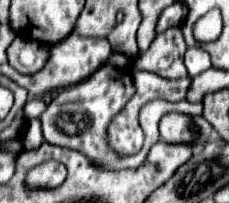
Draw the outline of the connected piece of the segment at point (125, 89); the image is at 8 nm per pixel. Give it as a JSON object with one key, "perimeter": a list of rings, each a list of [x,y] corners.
{"perimeter":[[[107,63],[107,65],[99,67],[89,79],[81,81],[79,85],[63,89],[61,93],[57,93],[57,97],[47,105],[45,113],[41,115],[45,141],[53,143],[53,145],[69,147],[71,151],[81,151],[95,165],[101,165],[109,171],[139,167],[145,161],[151,145],[143,145],[143,149],[139,151],[139,161],[121,161],[105,145],[107,125],[131,99],[131,95],[135,91],[133,87],[135,85],[133,85],[133,77],[131,77],[129,69],[119,69],[119,67],[113,67]]]}

